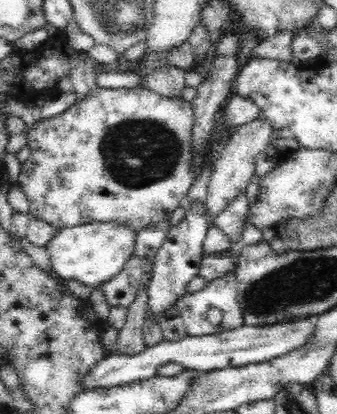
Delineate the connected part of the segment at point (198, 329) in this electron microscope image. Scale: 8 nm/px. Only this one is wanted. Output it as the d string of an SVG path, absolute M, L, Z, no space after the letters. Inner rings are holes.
M226 272L222 277L214 281L207 282L200 291L186 294L182 296L175 305L177 311L180 313L184 324L186 325L186 332L188 336L203 336L208 334L215 334L223 331L224 328L237 329L244 324L243 314L237 300L237 279L235 272ZM216 307L222 312L222 325L219 327L212 327L206 319L206 313Z

